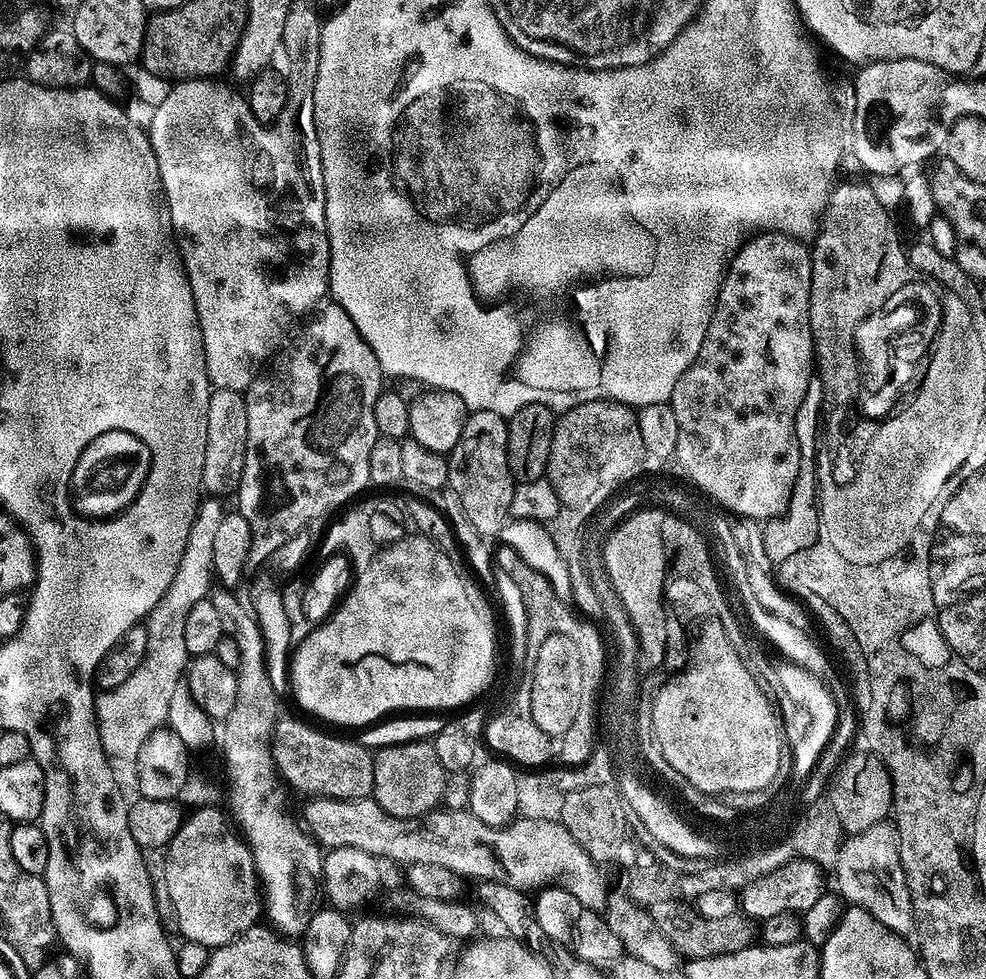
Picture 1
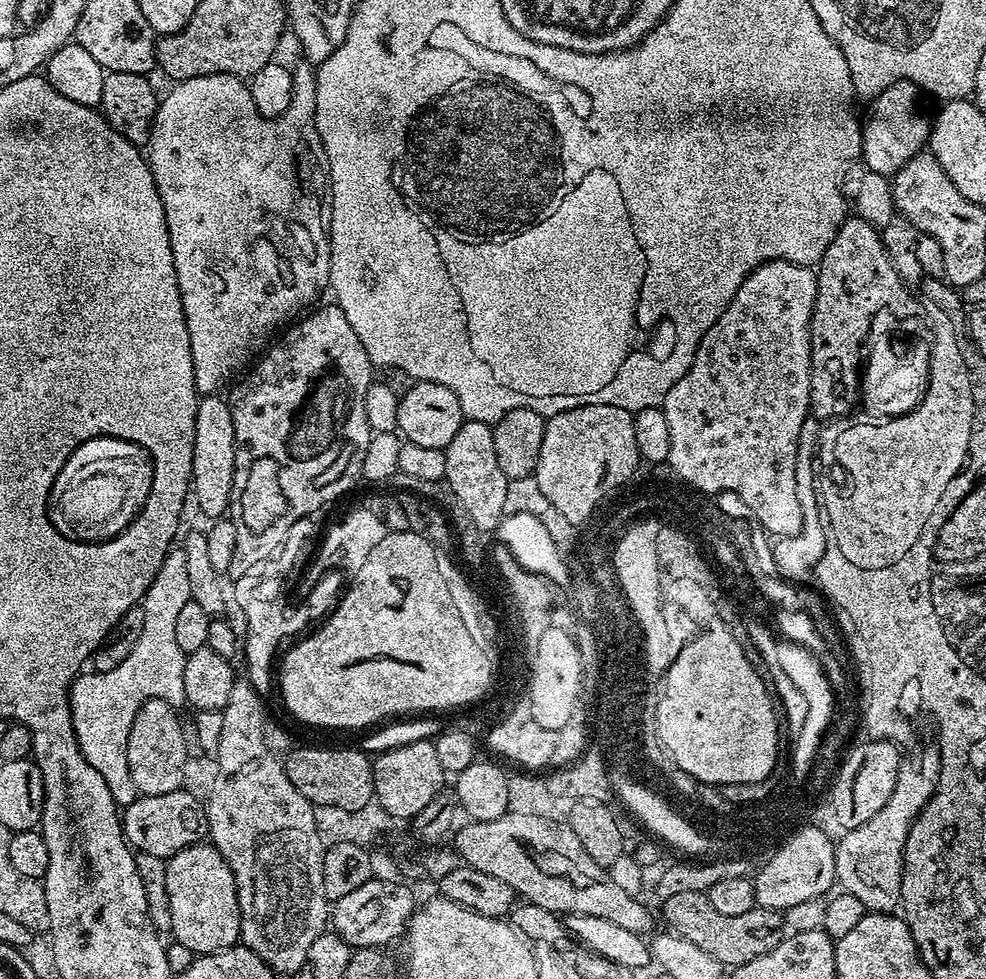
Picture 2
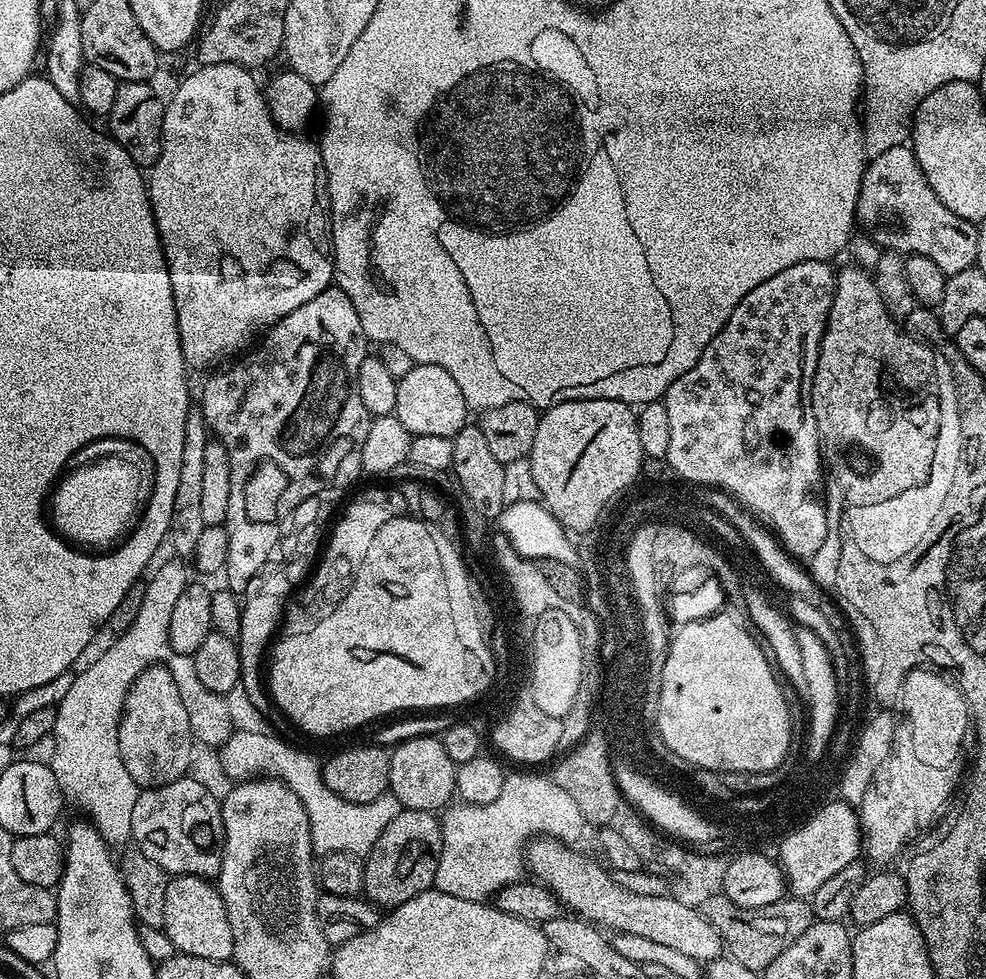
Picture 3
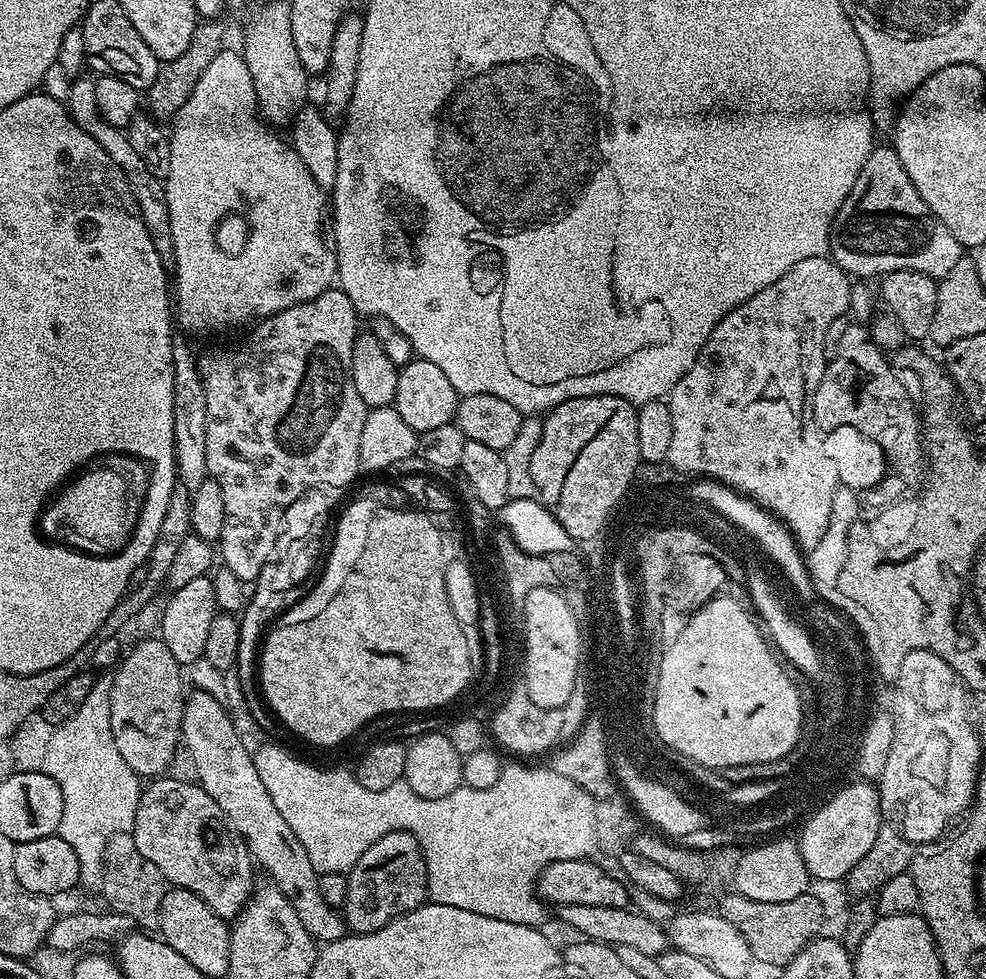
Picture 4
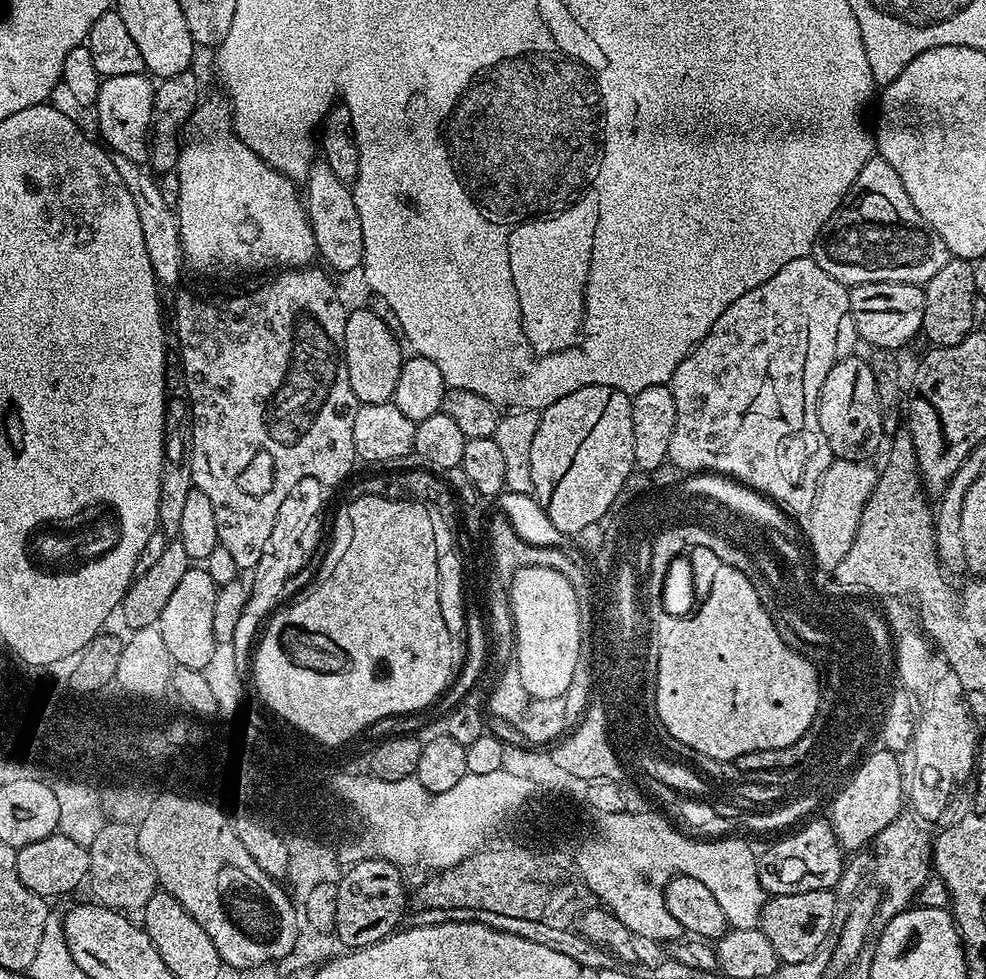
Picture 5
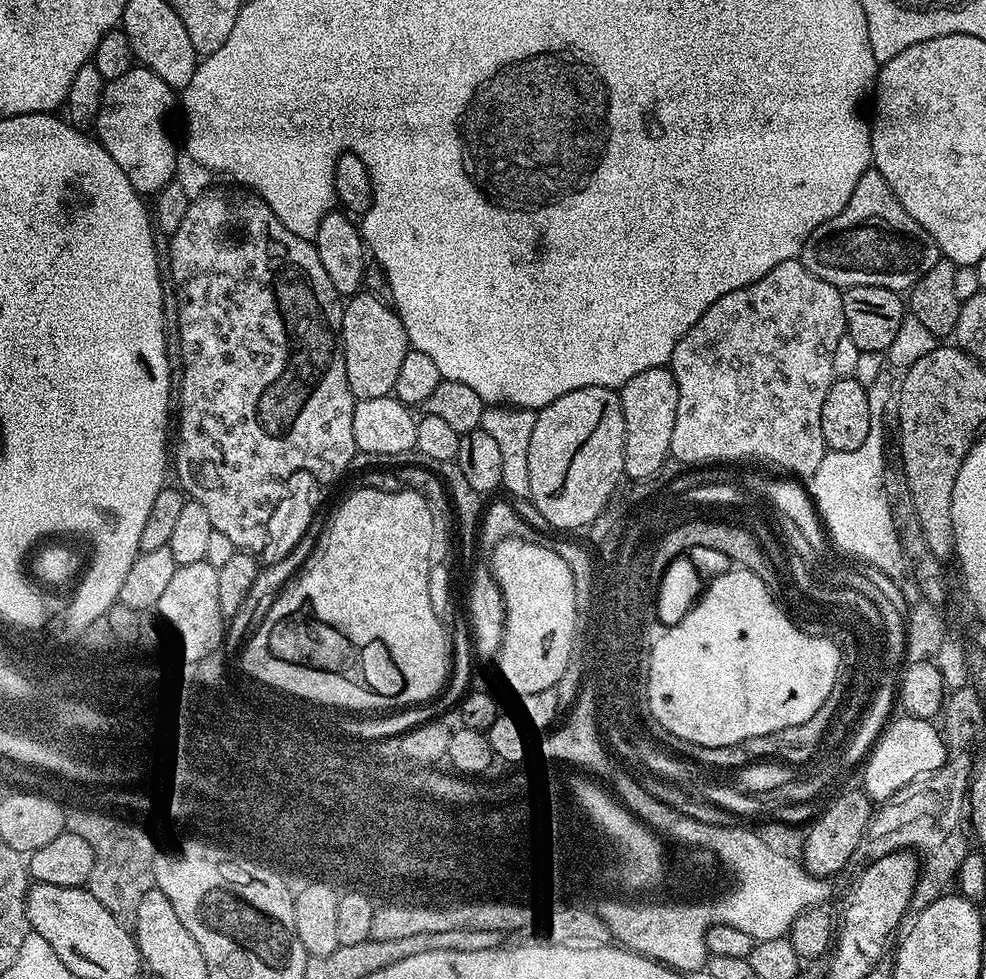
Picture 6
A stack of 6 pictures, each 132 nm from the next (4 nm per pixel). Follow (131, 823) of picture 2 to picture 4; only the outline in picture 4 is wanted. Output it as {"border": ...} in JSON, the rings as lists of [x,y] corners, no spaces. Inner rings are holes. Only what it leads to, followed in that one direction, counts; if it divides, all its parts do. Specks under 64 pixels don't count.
{"border":[[[156,778],[152,784],[143,789],[138,802],[138,814],[134,818],[132,827],[132,837],[134,842],[138,842],[138,850],[141,854],[146,854],[158,870],[162,870],[165,881],[169,885],[178,888],[188,888],[214,914],[218,914],[223,920],[235,921],[236,917],[248,904],[248,899],[252,896],[254,879],[252,880],[252,868],[254,861],[248,851],[247,844],[241,842],[225,825],[222,823],[224,815],[222,810],[218,810],[218,802],[206,794],[200,785],[188,780],[164,780],[168,778]]]}

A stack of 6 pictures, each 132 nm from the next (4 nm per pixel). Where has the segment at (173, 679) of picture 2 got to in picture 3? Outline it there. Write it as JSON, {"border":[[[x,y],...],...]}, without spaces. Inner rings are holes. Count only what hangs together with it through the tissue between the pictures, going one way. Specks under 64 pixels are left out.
{"border":[[[171,558],[153,576],[147,577],[148,585],[146,594],[142,594],[142,606],[138,610],[138,618],[130,626],[130,630],[119,633],[116,641],[93,662],[89,668],[75,673],[74,686],[70,686],[66,698],[56,708],[56,729],[52,744],[52,760],[50,767],[60,783],[63,795],[69,801],[72,800],[80,808],[88,811],[87,819],[92,827],[98,830],[98,834],[104,840],[128,840],[132,835],[132,818],[134,815],[134,802],[138,802],[141,789],[130,778],[130,770],[126,770],[126,762],[122,762],[122,754],[118,750],[118,730],[120,729],[120,715],[124,713],[124,703],[128,697],[128,691],[132,683],[148,668],[163,662],[172,672],[178,690],[182,694],[182,706],[186,706],[186,714],[190,718],[194,729],[194,740],[197,745],[216,744],[224,745],[234,731],[231,722],[230,708],[225,704],[225,697],[219,692],[206,690],[202,686],[202,678],[198,678],[198,670],[194,666],[191,656],[178,654],[168,645],[168,631],[170,630],[170,613],[174,611],[174,605],[182,590],[186,590],[190,583],[188,572],[184,569],[185,561],[180,558]]]}

